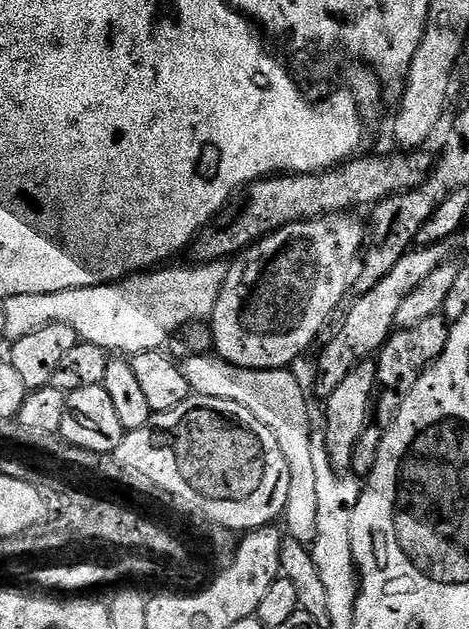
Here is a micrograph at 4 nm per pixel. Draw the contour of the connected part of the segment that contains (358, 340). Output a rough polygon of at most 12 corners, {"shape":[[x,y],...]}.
{"shape":[[450,241],[407,251],[319,354],[326,400],[396,329],[405,296],[448,261]]}

